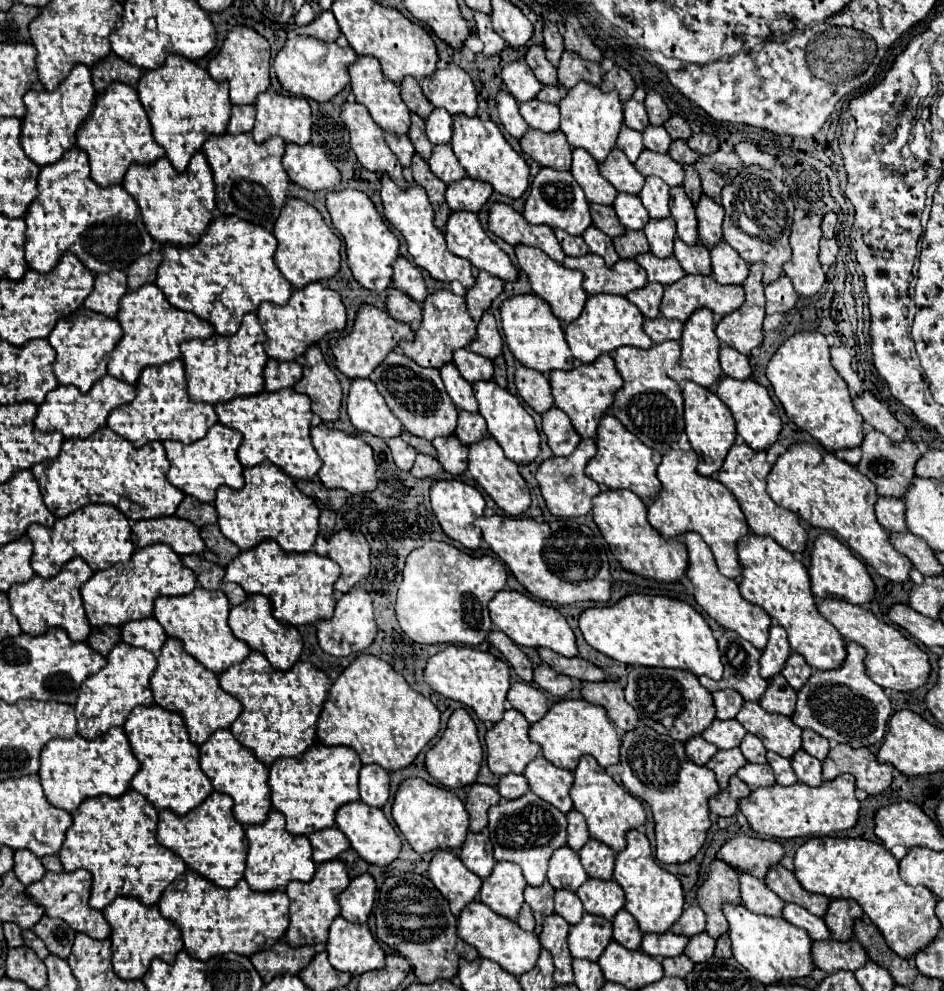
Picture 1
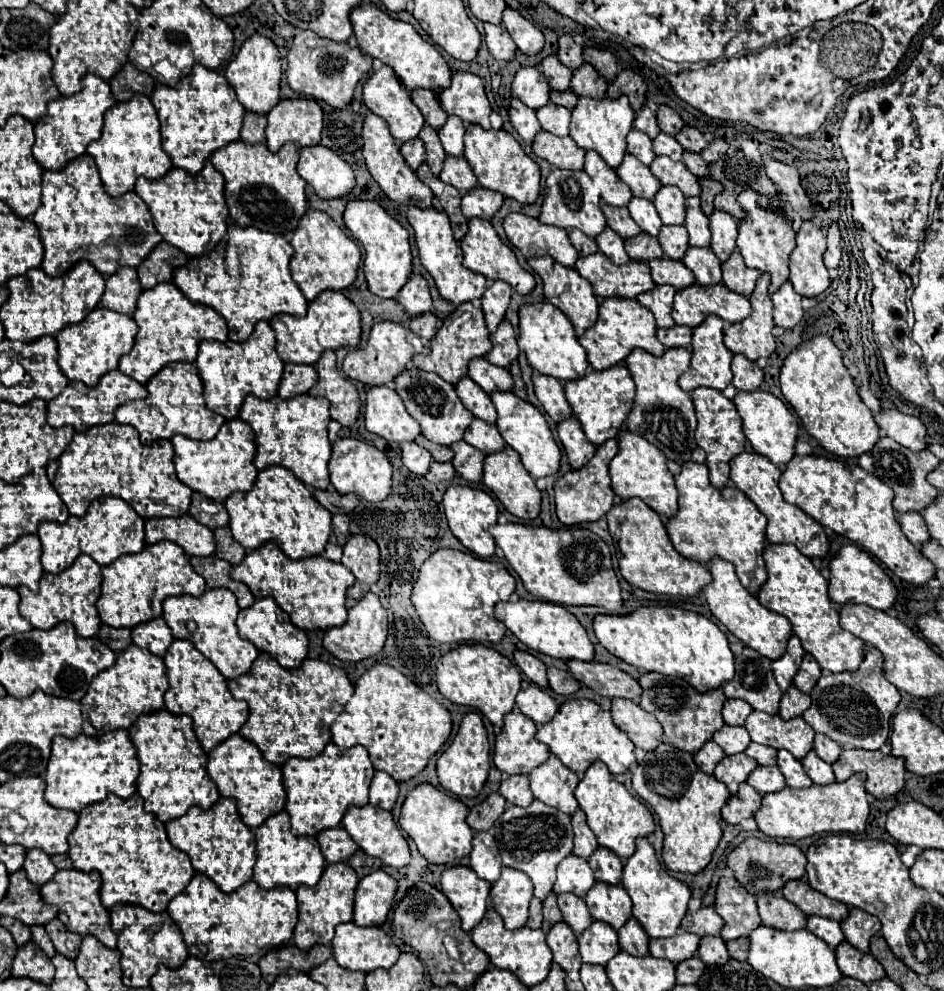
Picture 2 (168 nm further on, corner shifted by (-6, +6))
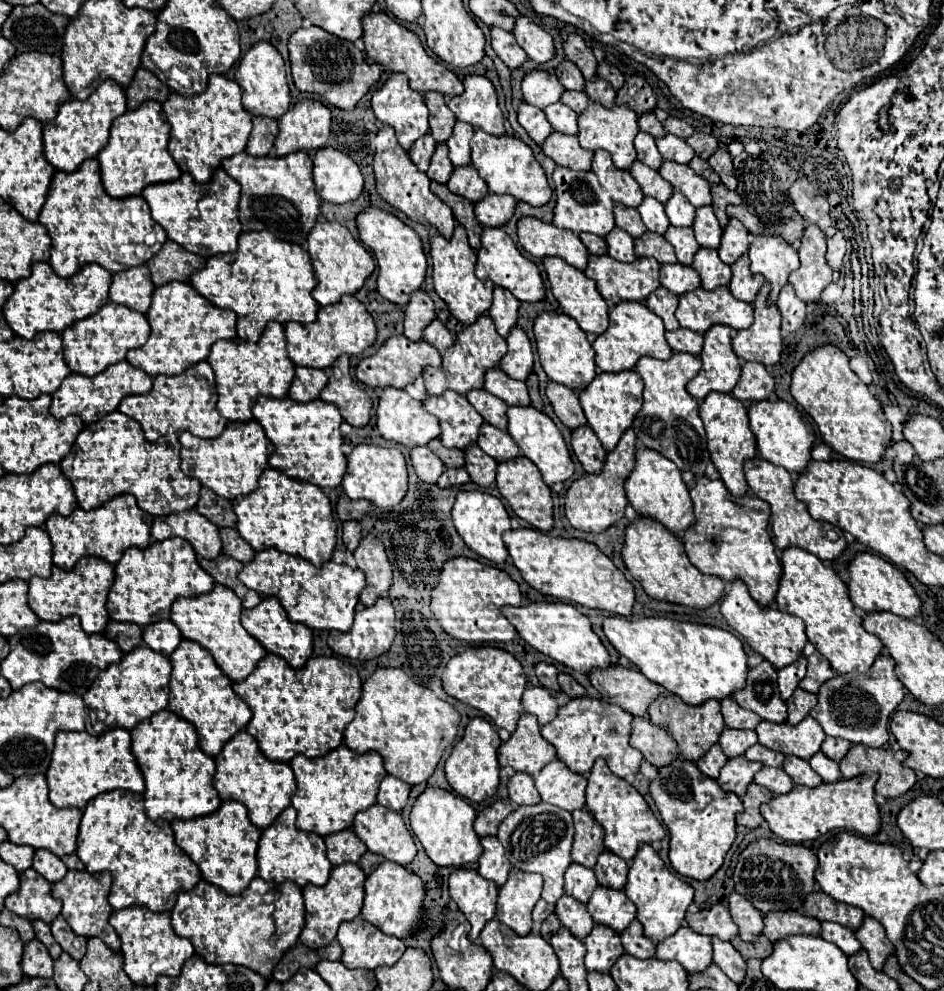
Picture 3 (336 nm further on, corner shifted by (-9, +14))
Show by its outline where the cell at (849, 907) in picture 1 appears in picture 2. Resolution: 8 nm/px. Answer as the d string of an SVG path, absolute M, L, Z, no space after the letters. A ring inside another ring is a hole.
M850 908L850 916L840 926L846 936L846 942L850 942L854 948L858 948L866 954L870 950L868 948L870 938L880 932L880 920L858 908Z

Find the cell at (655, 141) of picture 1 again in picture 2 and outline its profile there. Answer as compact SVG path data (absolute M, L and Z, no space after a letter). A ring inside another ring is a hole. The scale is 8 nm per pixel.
M660 132L658 138L654 140L654 154L656 156L668 156L668 158L678 162L678 160L682 160L682 152L684 150L682 150L682 146L678 146L676 138L672 138L664 132Z

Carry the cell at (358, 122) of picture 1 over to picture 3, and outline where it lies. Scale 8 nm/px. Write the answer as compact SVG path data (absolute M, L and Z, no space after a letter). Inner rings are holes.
M391 126L379 128L379 132L375 136L375 146L377 146L377 150L373 154L373 170L375 170L375 180L377 180L377 192L381 194L381 198L387 200L391 206L399 208L401 212L405 212L411 220L431 224L445 238L449 238L449 234L453 234L453 228L455 228L451 208L431 192L427 174L419 172L417 166L413 166L413 162L409 160L409 154L405 150L401 150L401 146L395 138L395 130Z

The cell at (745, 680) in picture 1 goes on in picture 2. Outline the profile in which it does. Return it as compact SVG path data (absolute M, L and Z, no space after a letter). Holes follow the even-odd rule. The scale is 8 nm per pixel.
M744 646L736 656L736 676L722 686L726 698L738 698L748 702L754 710L766 714L778 714L782 692L772 674L772 662L760 656L756 650Z

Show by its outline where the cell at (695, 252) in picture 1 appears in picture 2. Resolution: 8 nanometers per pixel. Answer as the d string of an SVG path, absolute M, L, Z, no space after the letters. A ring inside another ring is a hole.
M688 248L682 262L694 272L700 286L714 286L722 282L720 260L710 248Z

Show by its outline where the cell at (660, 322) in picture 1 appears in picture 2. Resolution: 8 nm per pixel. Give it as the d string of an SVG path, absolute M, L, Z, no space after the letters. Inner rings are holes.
M674 326L670 330L658 330L656 332L658 340L666 348L688 348L690 350L690 338L692 338L692 328L688 326Z

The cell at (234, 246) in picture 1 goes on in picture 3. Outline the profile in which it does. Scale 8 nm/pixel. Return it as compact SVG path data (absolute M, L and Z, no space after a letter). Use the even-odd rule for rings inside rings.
M267 230L261 232L241 232L239 234L239 248L231 256L213 256L207 260L205 268L197 270L191 276L191 286L209 302L213 302L219 308L233 310L237 314L237 336L247 342L257 342L261 336L261 330L267 322L313 322L315 314L319 310L317 302L313 302L311 290L315 286L313 268L309 266L309 254L293 242L283 242L269 234Z

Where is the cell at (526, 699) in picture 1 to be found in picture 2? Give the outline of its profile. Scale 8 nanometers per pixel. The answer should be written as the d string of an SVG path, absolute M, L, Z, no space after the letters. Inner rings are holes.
M530 684L528 688L518 692L516 706L520 708L522 714L532 718L536 722L536 726L550 722L558 710L558 704L554 702L554 698L546 690L542 690L534 684Z

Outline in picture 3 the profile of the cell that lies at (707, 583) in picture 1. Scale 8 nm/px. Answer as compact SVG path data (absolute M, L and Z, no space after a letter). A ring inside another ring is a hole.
M735 578L729 584L729 590L723 594L721 614L727 620L727 624L733 630L737 630L749 642L749 646L757 654L761 654L765 660L769 660L775 668L781 668L781 666L787 666L789 662L795 662L801 656L803 646L807 642L805 626L797 616L791 616L787 612L779 612L773 606L757 604L757 600L753 600L751 594L747 592L747 586L741 578Z

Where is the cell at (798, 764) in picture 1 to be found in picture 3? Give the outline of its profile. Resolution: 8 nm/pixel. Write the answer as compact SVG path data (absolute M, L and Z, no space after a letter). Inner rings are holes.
M817 752L809 758L809 764L811 768L823 778L823 782L837 782L841 778L841 772L839 772L839 764L831 758L827 758L823 752Z

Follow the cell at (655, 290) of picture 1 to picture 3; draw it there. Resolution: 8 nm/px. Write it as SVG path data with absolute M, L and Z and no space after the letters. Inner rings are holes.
M659 286L659 288L657 288L653 294L649 294L649 298L645 300L647 308L649 308L651 312L655 312L655 314L665 322L665 328L667 328L667 330L679 328L679 322L677 322L675 316L673 316L673 312L675 312L675 308L677 308L677 302L679 302L677 294L665 290L663 286Z

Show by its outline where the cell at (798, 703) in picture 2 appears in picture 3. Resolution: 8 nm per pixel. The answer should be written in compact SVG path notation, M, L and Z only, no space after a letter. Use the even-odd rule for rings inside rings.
M797 688L797 690L793 692L793 696L787 700L787 706L789 706L787 722L789 722L789 724L799 724L799 722L809 714L809 710L811 710L815 704L817 704L817 696L815 696L815 694Z

